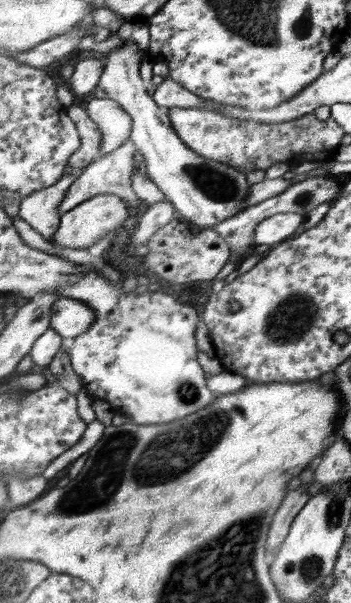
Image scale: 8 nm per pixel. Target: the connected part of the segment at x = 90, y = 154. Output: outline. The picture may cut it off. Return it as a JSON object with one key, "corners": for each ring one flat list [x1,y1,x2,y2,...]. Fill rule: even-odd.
{"corners":[[69,106,68,114,75,122,81,141,80,147,73,152,71,165,73,168,85,168,101,155,103,134,100,127,89,117,86,109,80,106]]}

